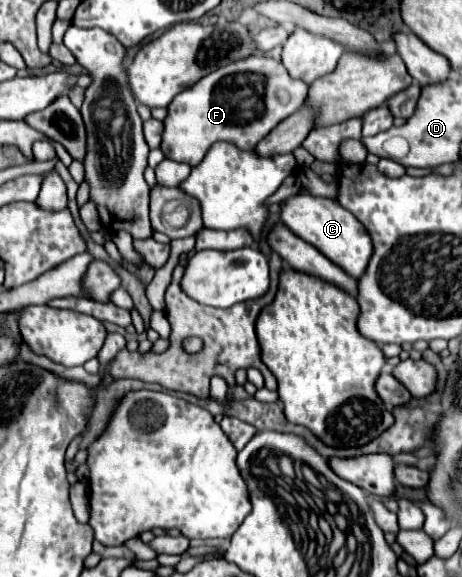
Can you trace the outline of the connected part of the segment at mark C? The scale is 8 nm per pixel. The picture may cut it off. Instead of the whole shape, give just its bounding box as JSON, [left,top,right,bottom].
[280,194,372,278]

